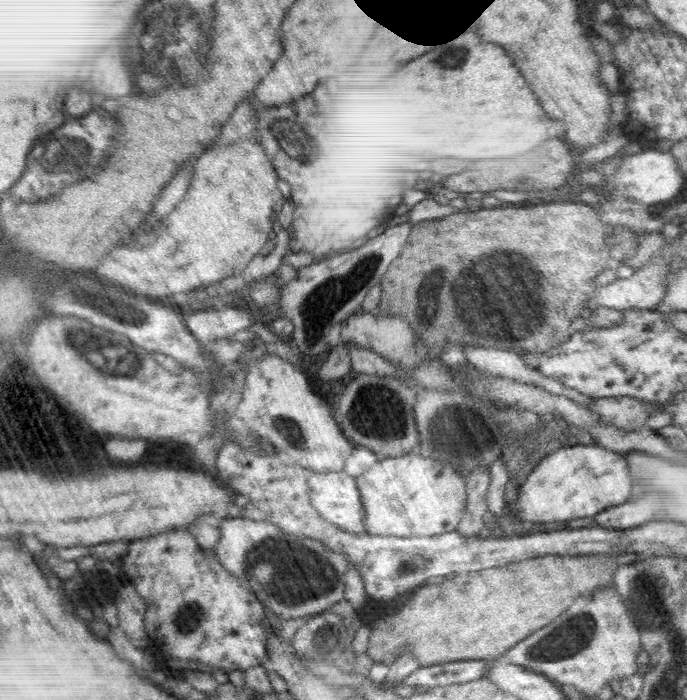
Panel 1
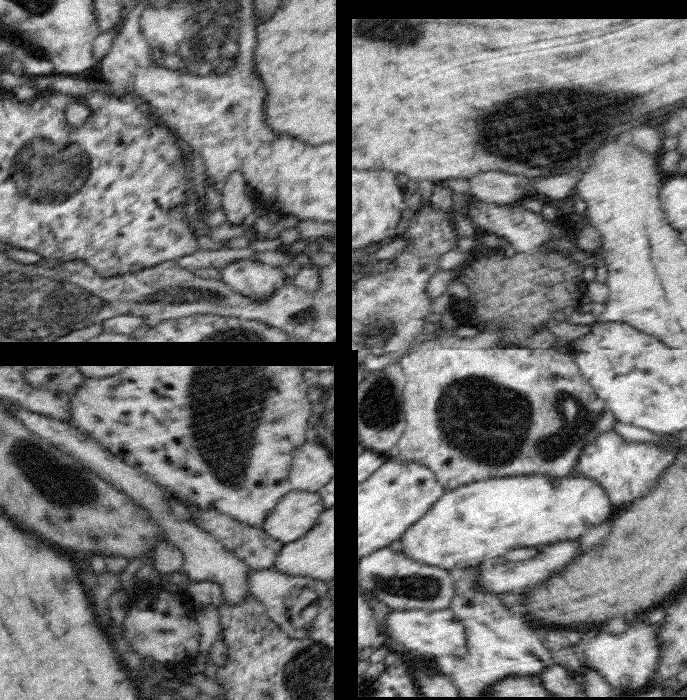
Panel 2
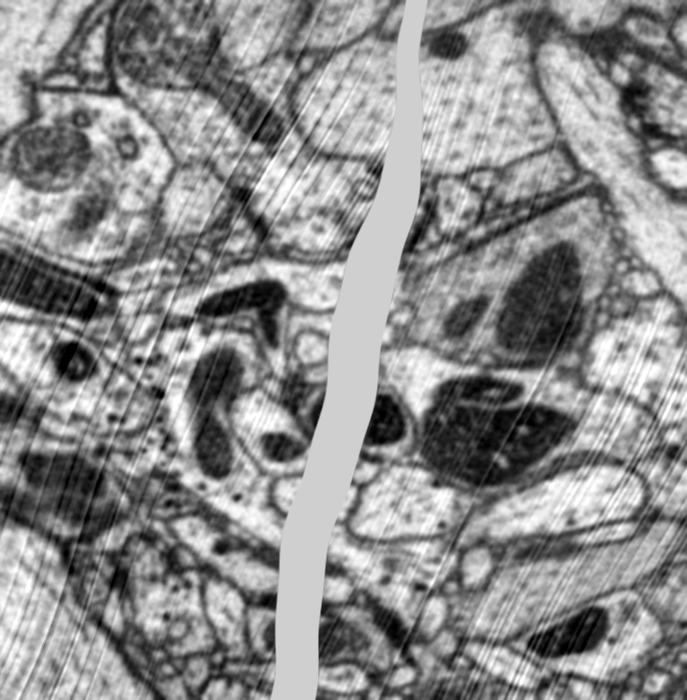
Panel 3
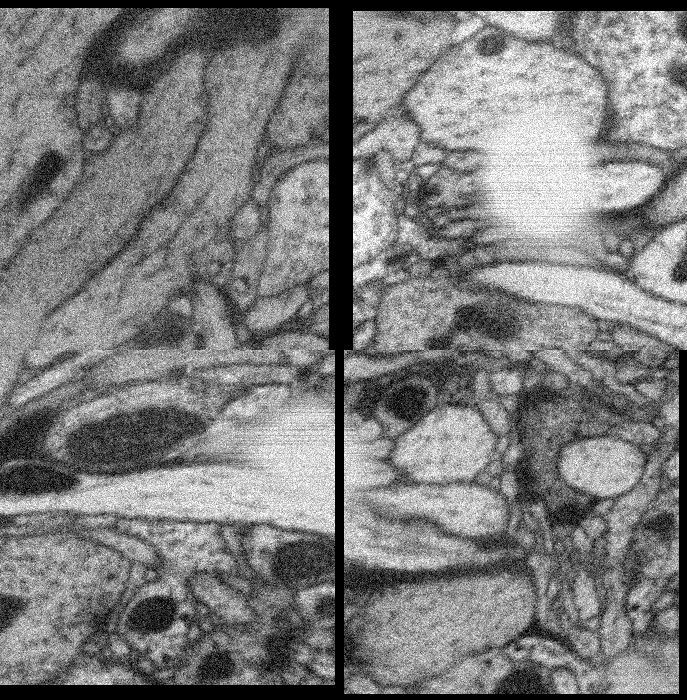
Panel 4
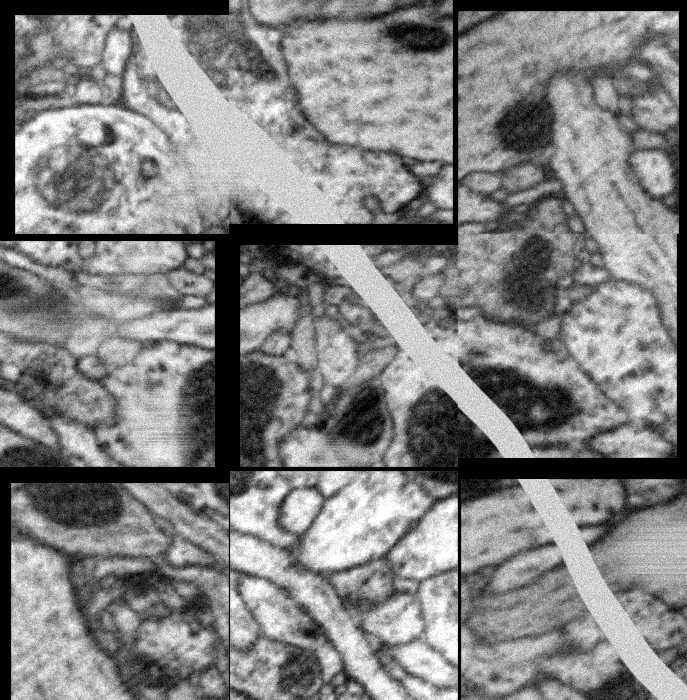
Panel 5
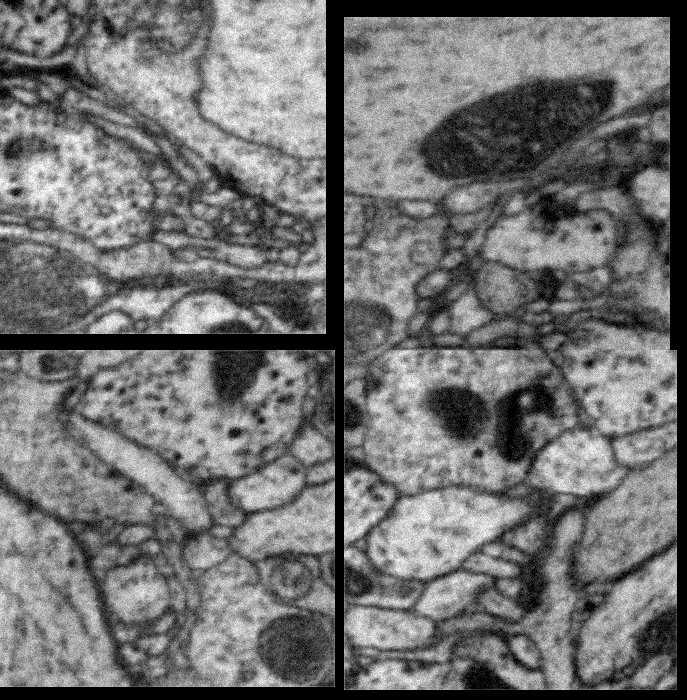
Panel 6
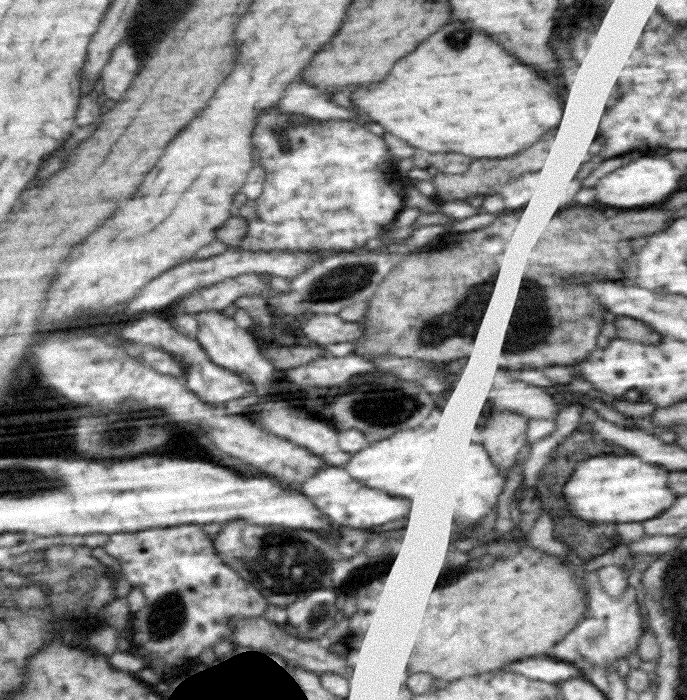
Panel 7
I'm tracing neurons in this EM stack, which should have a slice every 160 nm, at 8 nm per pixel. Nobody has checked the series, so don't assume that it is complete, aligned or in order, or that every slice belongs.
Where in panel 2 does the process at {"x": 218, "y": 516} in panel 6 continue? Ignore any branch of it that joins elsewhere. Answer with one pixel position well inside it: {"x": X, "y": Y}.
{"x": 252, "y": 545}

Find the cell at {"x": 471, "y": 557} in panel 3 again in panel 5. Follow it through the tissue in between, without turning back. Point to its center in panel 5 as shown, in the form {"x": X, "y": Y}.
{"x": 599, "y": 652}

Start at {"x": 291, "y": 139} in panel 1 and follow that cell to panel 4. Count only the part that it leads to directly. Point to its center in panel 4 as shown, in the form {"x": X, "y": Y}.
{"x": 318, "y": 217}

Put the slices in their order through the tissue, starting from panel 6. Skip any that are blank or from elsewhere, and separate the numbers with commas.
6, 2, 5, 3, 1, 7, 4

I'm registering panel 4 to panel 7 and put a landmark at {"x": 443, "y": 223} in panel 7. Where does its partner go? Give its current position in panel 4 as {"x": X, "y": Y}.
{"x": 445, "y": 227}

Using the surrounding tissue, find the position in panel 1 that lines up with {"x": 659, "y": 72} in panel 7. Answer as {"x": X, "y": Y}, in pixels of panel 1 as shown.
{"x": 643, "y": 58}

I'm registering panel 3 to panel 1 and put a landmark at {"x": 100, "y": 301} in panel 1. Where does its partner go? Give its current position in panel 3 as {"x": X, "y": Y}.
{"x": 75, "y": 308}

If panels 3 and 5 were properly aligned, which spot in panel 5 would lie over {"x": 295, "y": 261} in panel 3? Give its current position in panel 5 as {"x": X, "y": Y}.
{"x": 323, "y": 287}

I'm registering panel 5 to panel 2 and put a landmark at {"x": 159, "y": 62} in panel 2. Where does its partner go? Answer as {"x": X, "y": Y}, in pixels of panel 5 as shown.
{"x": 155, "y": 92}

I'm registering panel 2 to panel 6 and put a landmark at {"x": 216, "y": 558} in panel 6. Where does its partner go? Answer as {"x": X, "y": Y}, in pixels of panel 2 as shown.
{"x": 232, "y": 598}

